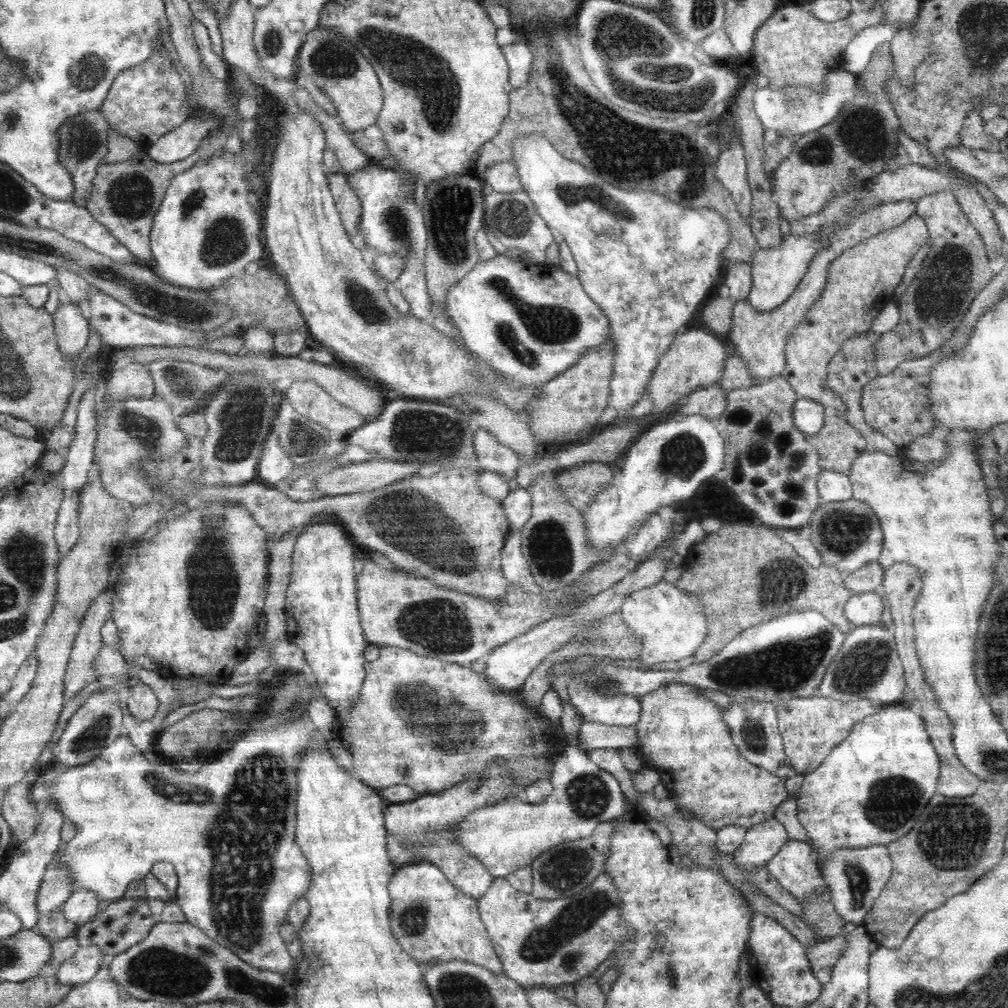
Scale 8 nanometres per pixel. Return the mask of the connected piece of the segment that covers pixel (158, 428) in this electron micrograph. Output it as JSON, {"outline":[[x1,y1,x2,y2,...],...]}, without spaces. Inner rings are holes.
{"outline":[[155,394,152,398,142,398,140,400,138,398,126,398,126,400,121,400,121,402,110,407,106,405,106,402,104,403,105,407,102,410,95,408,98,419,98,422,96,422,98,436,96,436,93,461,100,469,102,485,110,495,116,496,116,498,124,498,133,508,150,504,153,501,154,496,152,494,154,492,150,488,150,483,144,479,142,460,146,460,146,458,160,460,162,456,174,456,178,452,182,452,186,448,187,436,176,424,172,407,163,398,157,398]]}

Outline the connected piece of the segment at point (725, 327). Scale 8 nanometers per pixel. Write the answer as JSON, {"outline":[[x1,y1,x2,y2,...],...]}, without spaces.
{"outline":[[729,296,712,297,706,301,702,310,702,322,706,331,720,338,729,338,735,304]]}

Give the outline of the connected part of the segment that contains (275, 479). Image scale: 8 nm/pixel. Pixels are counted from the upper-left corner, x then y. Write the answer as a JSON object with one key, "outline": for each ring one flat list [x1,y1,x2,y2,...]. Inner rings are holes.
{"outline":[[270,431,258,461,256,481,264,483,268,488,278,488,282,481,290,476,293,468,293,460,280,445,278,433]]}

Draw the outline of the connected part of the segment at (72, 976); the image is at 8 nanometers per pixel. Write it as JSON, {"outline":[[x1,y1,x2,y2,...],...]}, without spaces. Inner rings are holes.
{"outline":[[94,944,94,946,79,947,68,960,58,967,57,982,60,984,80,985,92,980,98,972,102,961,110,959]]}

